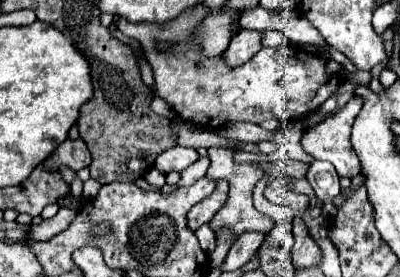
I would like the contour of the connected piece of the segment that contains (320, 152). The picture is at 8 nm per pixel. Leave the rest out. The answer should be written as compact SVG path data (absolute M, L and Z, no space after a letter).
M355 95L345 109L341 109L335 117L325 119L313 129L307 129L303 133L301 145L305 153L313 155L315 159L329 161L339 177L355 177L359 175L357 167L357 155L353 155L353 149L349 147L349 131L351 125L361 111L363 99Z

